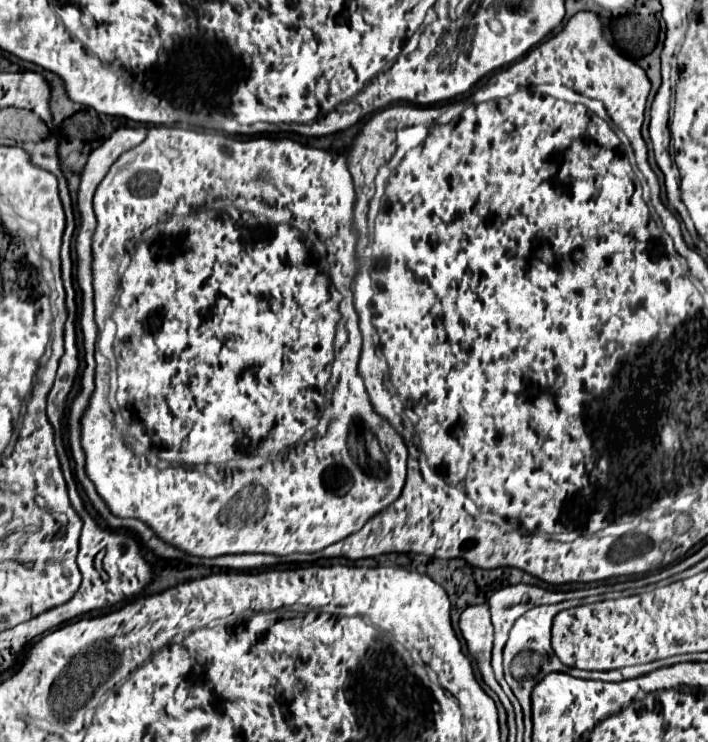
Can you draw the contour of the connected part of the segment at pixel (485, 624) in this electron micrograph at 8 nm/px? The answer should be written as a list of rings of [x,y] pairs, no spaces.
[[[487,603],[483,605],[473,605],[467,607],[461,613],[459,619],[459,627],[461,627],[461,635],[467,643],[467,651],[469,655],[477,661],[477,667],[483,675],[483,681],[499,695],[503,707],[509,713],[509,721],[513,725],[513,705],[507,699],[507,695],[503,693],[501,685],[495,681],[493,677],[493,669],[491,669],[491,647],[493,647],[493,625],[491,625],[491,617],[489,617],[489,607]]]

